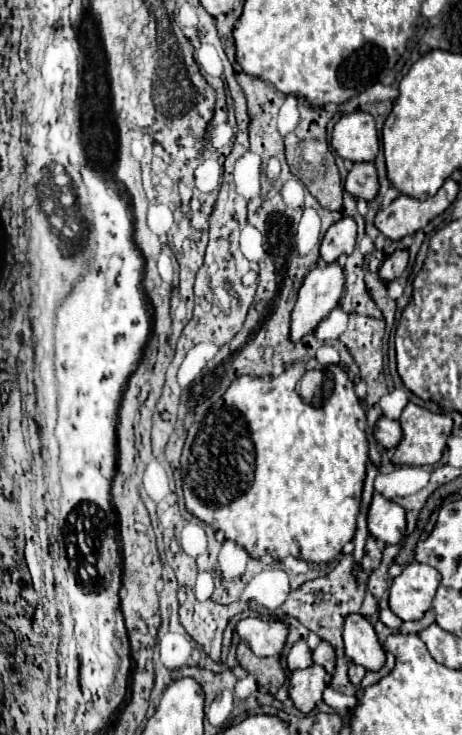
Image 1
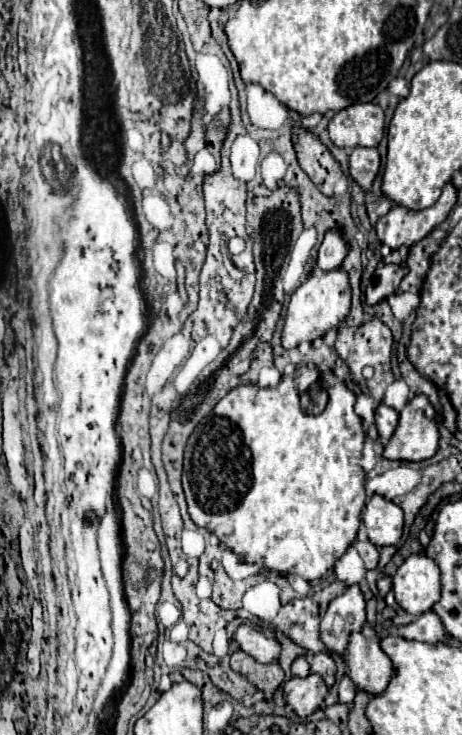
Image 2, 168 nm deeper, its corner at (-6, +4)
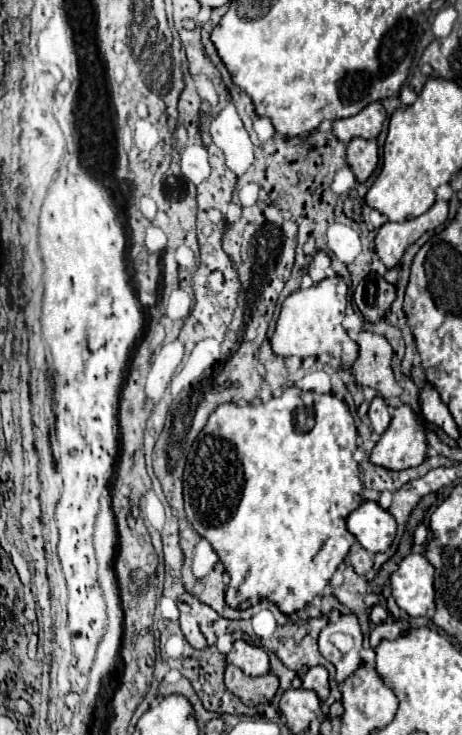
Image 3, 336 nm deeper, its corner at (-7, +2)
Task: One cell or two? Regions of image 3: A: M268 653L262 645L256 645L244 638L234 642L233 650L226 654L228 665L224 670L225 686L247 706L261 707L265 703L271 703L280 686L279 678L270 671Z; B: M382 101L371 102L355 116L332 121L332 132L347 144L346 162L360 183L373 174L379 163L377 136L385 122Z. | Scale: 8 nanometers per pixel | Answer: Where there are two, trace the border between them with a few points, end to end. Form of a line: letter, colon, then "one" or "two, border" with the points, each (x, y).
A: two, border (228, 665), (235, 665), (247, 675), (261, 675), (270, 671)
B: two, border (375, 140), (358, 136), (351, 139), (347, 144)

